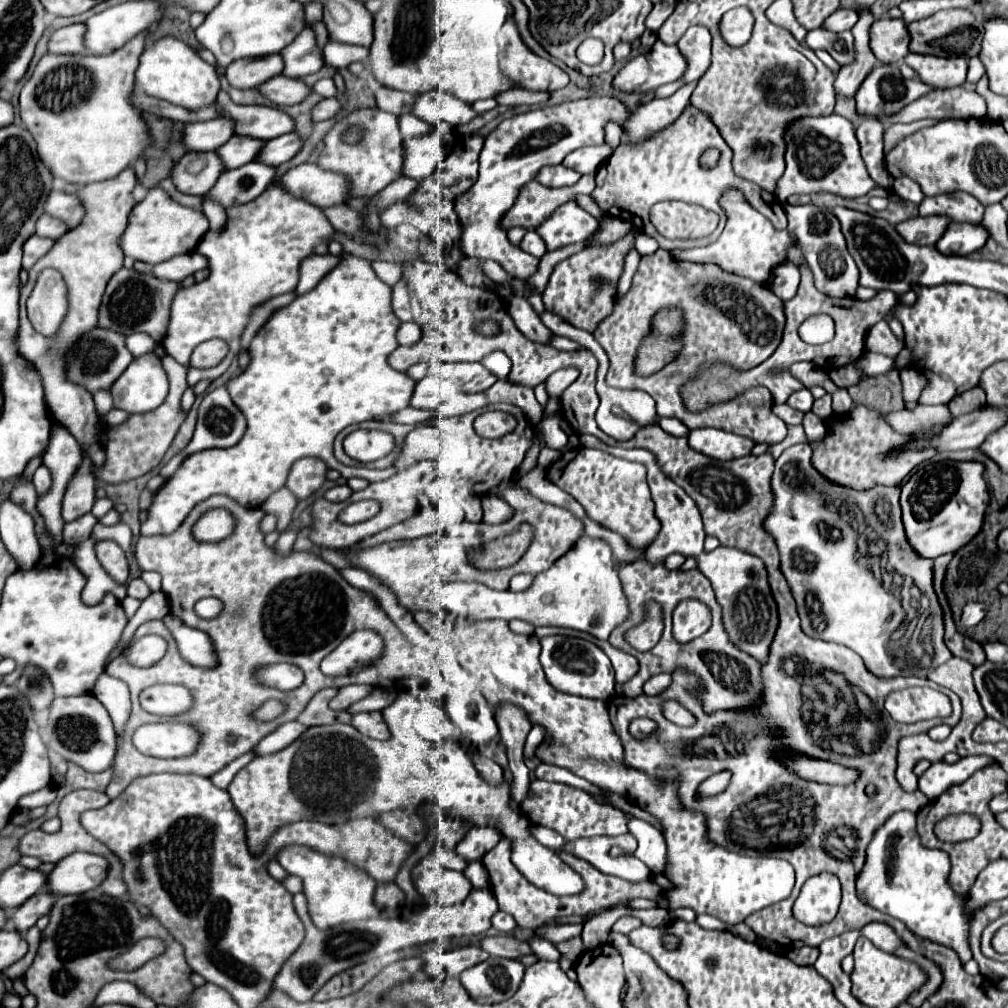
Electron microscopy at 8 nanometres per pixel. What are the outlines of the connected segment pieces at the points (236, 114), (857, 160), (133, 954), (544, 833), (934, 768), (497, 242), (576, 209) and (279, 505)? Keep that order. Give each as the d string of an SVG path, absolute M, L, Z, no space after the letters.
M219 90L217 102L221 104L221 116L235 120L235 134L271 140L281 134L293 132L293 118L279 108L271 106L239 106L225 90Z
M829 114L823 118L797 118L785 130L785 172L781 182L777 182L777 198L785 202L791 194L813 194L831 192L845 198L861 198L875 188L861 154L859 142L855 138L853 124L839 116Z
M143 938L131 950L119 954L119 958L115 958L109 966L113 966L113 970L137 970L145 962L149 962L149 958L157 958L157 954L161 952L165 952L165 942L161 942L159 938Z
M533 826L531 830L533 830L535 838L537 838L543 846L547 846L547 848L551 848L551 850L561 852L561 848L565 848L565 844L567 844L565 838L561 838L561 834L557 834L557 832L553 832L553 830L545 828L545 826Z
M965 756L965 758L959 758L955 764L935 762L919 778L919 790L929 800L935 800L949 786L965 782L973 772L977 772L981 766L987 766L989 762L993 762L993 758L989 756Z
M593 96L529 110L503 120L485 138L477 182L455 200L455 210L463 224L463 234L459 240L461 252L467 256L496 259L514 278L527 280L531 277L537 271L540 259L513 246L507 238L507 231L500 226L503 214L513 206L517 190L533 180L539 168L561 164L563 158L575 148L601 146L605 142L605 124L617 122L623 126L629 114L629 108L619 98Z
M569 200L555 210L555 214L537 228L537 234L545 238L548 251L586 239L598 227L599 220L583 210L577 202Z
M281 488L275 494L271 494L261 508L267 514L277 514L277 532L283 532L291 524L291 514L295 506L297 506L297 498L287 488Z

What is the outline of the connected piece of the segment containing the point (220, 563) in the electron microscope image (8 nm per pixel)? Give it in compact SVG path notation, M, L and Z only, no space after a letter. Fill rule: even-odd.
M215 494L199 502L173 534L141 536L137 540L135 558L141 570L155 570L163 576L163 592L171 598L171 614L181 618L187 626L203 630L213 638L219 664L213 670L205 670L185 662L177 650L173 636L169 634L167 626L161 620L151 620L137 628L135 636L147 636L147 634L163 636L169 648L155 666L139 668L129 664L125 654L119 654L105 670L109 676L119 678L129 686L131 702L133 702L131 718L125 726L123 740L115 754L113 780L105 790L105 794L111 800L117 798L135 778L157 774L157 772L197 774L197 776L211 778L225 764L249 752L263 736L271 734L277 726L295 720L303 712L307 702L313 698L313 694L317 694L323 688L329 688L329 686L343 688L347 684L373 684L377 688L397 688L397 686L403 686L407 678L429 676L427 650L421 650L415 644L411 644L399 632L399 628L389 620L389 616L381 610L381 606L375 602L371 594L359 588L353 588L339 574L335 566L329 566L329 562L325 562L323 558L311 552L289 552L281 556L273 548L269 548L263 540L265 534L259 528L263 516L265 512L261 508L257 510L245 508L229 496ZM211 506L227 506L237 520L237 528L233 536L225 538L219 544L195 542L191 538L191 526ZM207 596L215 596L223 600L225 604L223 612L213 620L203 620L193 610L195 602ZM361 628L375 630L377 634L383 636L385 640L383 658L375 666L359 674L341 676L341 678L325 676L319 670L319 662L335 646L339 646L351 632ZM277 662L301 665L304 681L297 690L281 692L257 682L255 678L257 668L267 664L277 664ZM155 684L183 684L191 690L195 698L193 708L177 716L179 722L191 722L191 726L199 734L203 734L197 750L185 758L173 758L173 760L149 758L141 754L131 742L133 730L137 730L141 724L157 720L157 716L151 716L139 706L141 690ZM269 698L275 698L285 704L283 718L277 718L275 722L255 722L251 718L253 710L259 708ZM229 734L237 738L233 744L227 742Z

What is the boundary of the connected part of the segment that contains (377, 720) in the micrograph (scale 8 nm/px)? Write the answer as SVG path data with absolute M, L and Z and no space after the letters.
M380 711L355 714L351 720L351 726L355 726L361 734L375 738L375 740L387 740L389 738L389 728L387 728Z

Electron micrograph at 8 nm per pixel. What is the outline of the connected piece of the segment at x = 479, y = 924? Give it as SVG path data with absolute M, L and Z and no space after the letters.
M471 890L465 902L451 906L451 922L433 922L433 940L483 934L491 928L498 903L491 890Z

